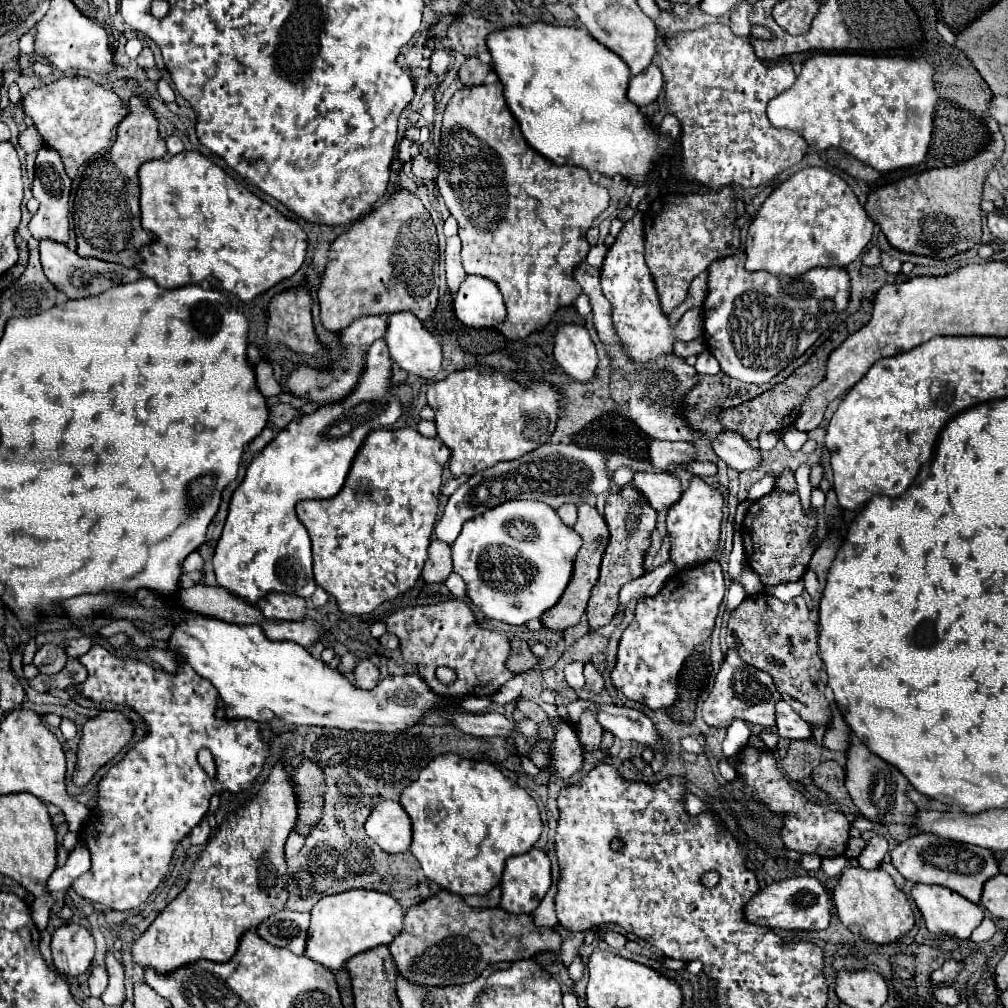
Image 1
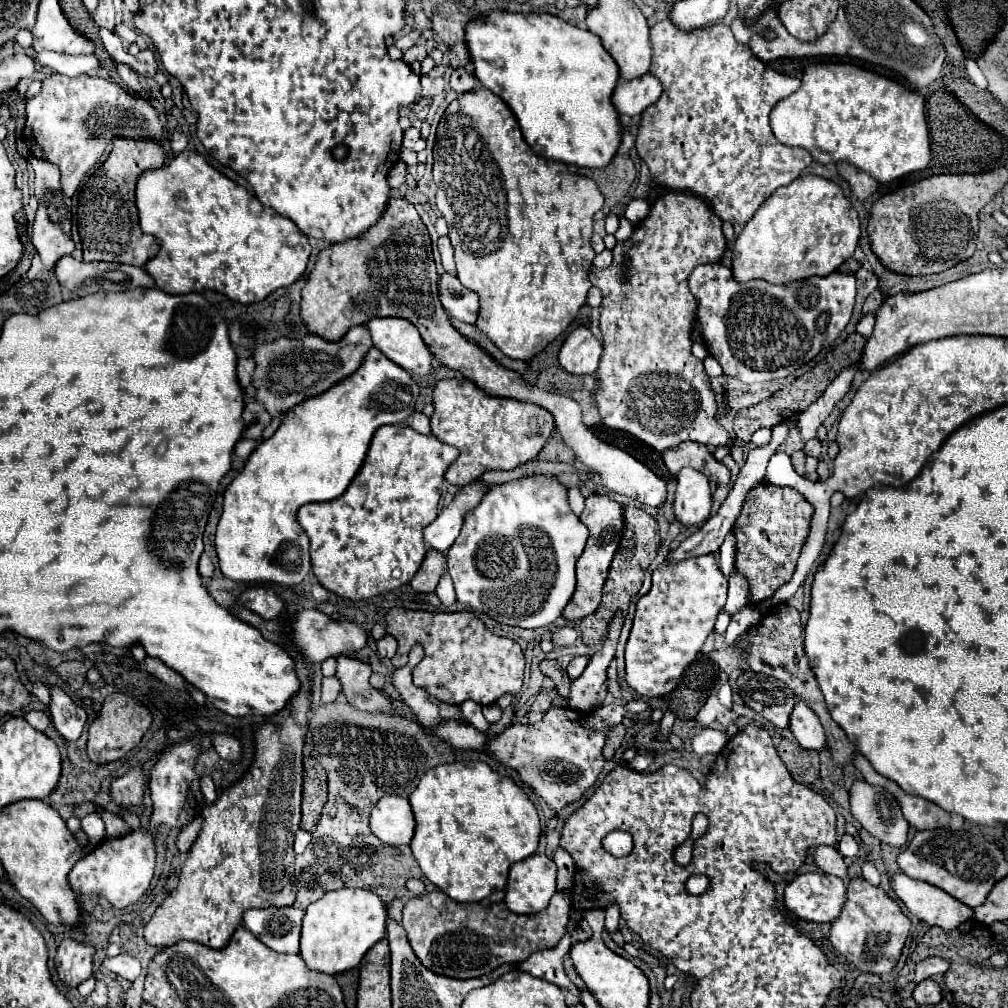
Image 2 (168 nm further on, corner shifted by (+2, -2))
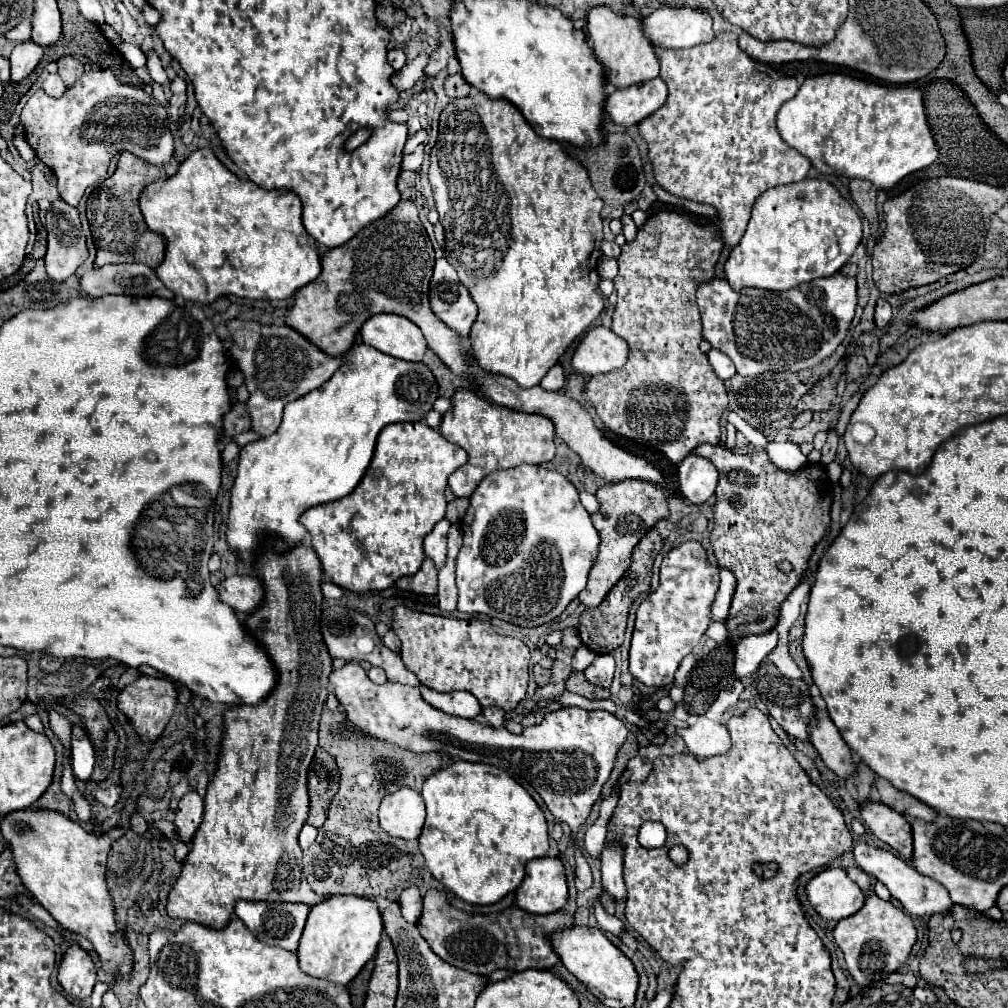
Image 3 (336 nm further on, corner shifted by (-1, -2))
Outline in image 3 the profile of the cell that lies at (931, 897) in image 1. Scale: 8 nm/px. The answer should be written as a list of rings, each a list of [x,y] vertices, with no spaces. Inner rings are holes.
[[[858,842],[854,846],[852,854],[854,854],[854,860],[856,860],[858,868],[862,868],[866,874],[870,874],[878,882],[882,882],[890,890],[892,898],[896,898],[898,902],[902,902],[904,910],[910,916],[932,916],[936,912],[950,910],[952,900],[950,900],[950,894],[944,890],[944,886],[940,882],[930,880],[928,876],[918,874],[908,862],[904,862],[902,858],[898,858],[890,850],[884,850],[884,848],[878,848],[878,846],[870,846],[866,842]]]

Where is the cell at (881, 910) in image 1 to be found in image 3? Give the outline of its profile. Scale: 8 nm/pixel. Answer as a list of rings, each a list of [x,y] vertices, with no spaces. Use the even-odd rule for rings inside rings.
[[[870,894],[862,910],[836,924],[834,938],[844,952],[848,972],[860,986],[860,994],[854,996],[854,1000],[860,1002],[874,982],[886,980],[908,960],[910,950],[916,944],[916,928],[912,924],[912,918],[904,910],[896,908],[892,902],[880,900],[876,894]]]

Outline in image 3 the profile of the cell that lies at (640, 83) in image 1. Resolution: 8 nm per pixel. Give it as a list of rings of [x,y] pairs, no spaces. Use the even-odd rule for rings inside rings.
[[[654,78],[646,84],[614,90],[604,102],[604,112],[614,124],[628,128],[654,114],[666,102],[666,94],[664,80]]]

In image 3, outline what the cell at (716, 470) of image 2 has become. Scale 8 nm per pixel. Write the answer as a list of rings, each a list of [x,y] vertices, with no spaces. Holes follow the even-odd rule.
[[[702,444],[694,452],[712,460],[720,472],[716,488],[720,502],[714,504],[710,544],[718,568],[728,568],[736,576],[736,592],[726,618],[728,644],[736,646],[740,638],[764,634],[776,626],[780,604],[800,582],[814,546],[830,524],[832,484],[822,464],[808,462],[796,472],[786,472],[776,468],[764,450],[740,454],[724,446]],[[782,560],[792,564],[790,572],[778,568]]]

